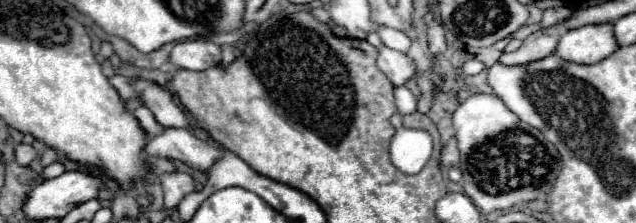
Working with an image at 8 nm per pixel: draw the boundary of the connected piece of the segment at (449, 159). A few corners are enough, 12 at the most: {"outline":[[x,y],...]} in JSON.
{"outline":[[451,137],[441,153],[441,165],[455,167],[459,163],[457,139]]}

